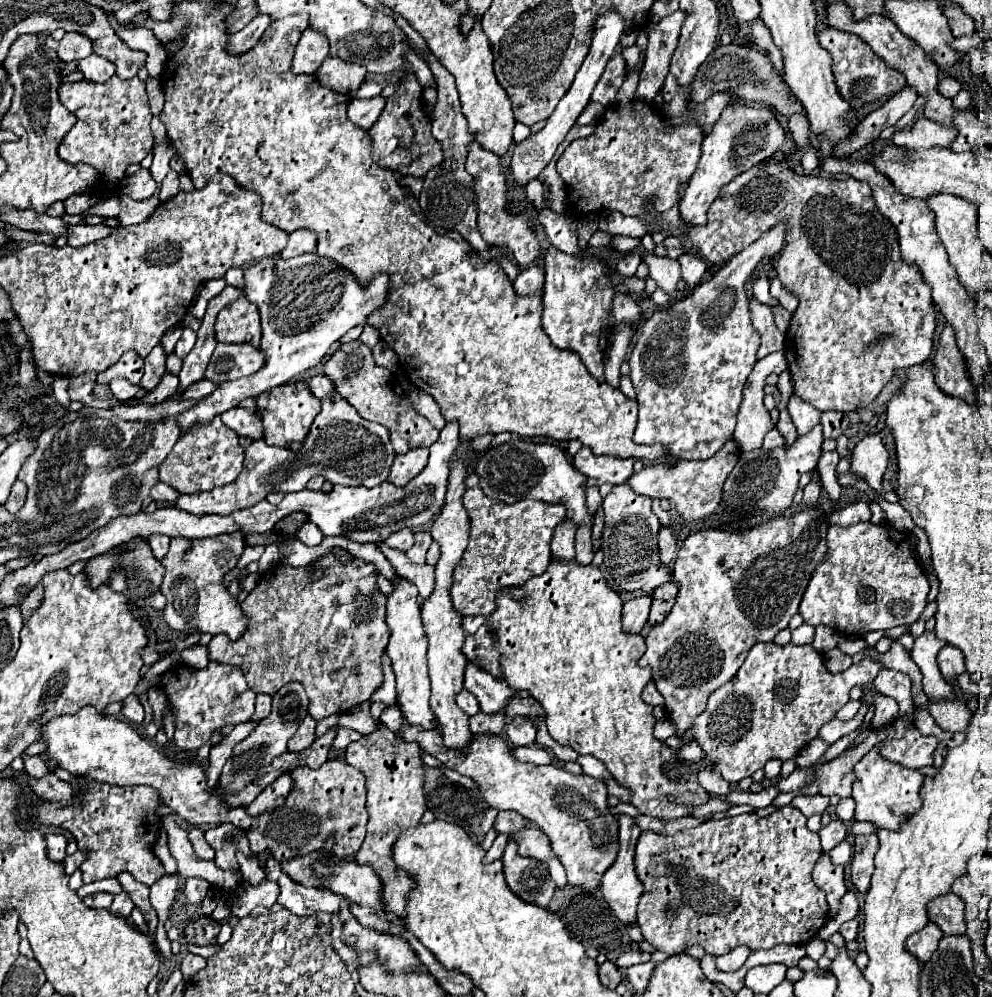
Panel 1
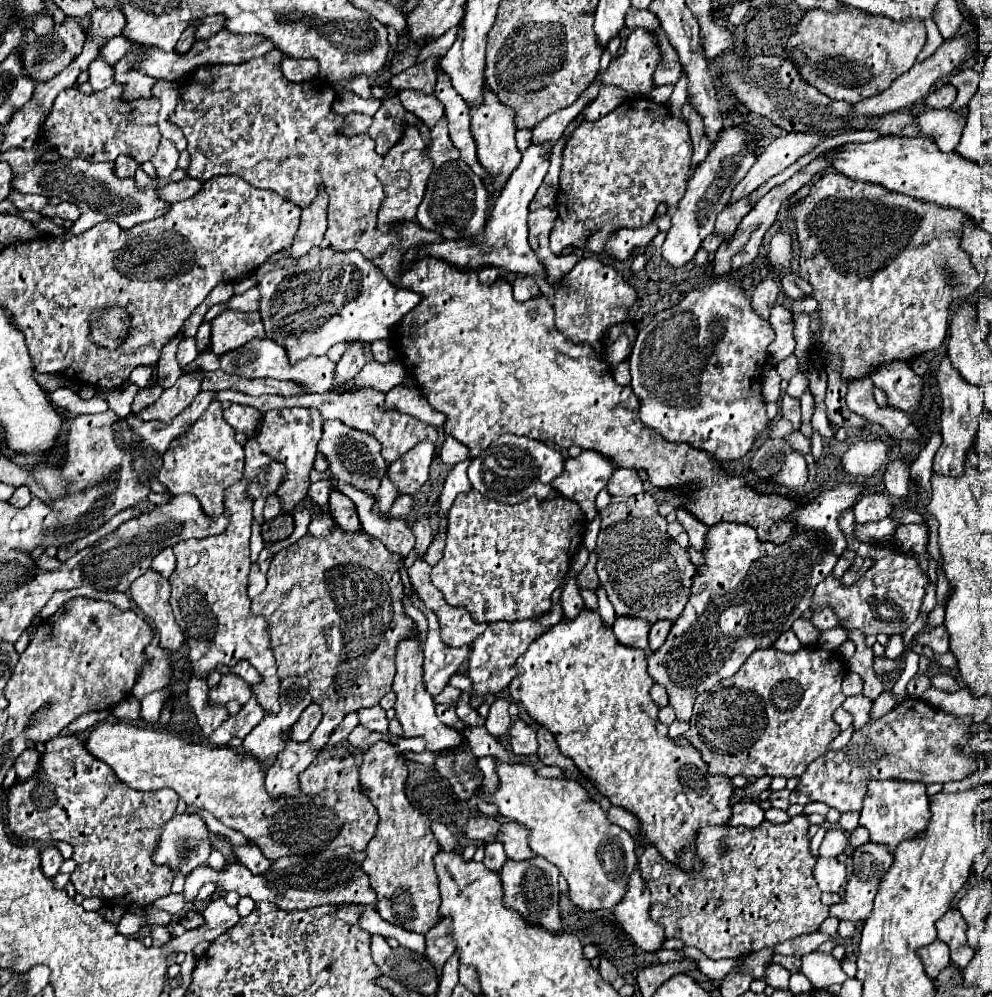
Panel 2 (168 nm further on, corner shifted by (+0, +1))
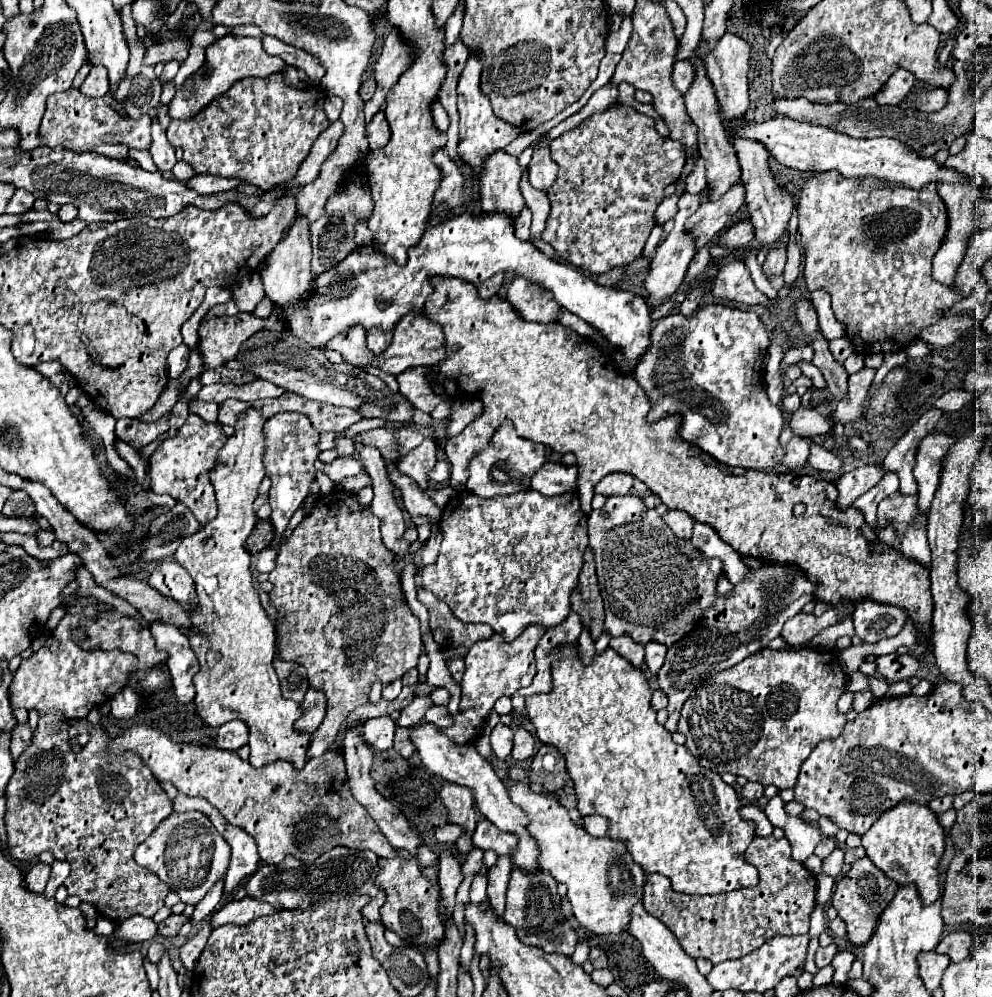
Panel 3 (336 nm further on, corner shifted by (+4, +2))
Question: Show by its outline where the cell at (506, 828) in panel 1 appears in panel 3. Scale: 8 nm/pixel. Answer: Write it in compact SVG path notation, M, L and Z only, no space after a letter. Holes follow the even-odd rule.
M445 824L445 826L439 826L435 836L441 844L455 844L457 838L463 834L463 828L461 826L455 826L455 824Z

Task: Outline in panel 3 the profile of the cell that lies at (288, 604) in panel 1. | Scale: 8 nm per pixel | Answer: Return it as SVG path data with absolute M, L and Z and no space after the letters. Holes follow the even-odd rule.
M343 496L343 500L339 498L329 498L329 500L317 500L317 508L313 514L309 514L291 534L291 538L287 540L287 544L281 546L279 556L277 556L277 566L273 568L273 572L269 574L269 582L273 584L273 590L267 592L269 594L269 602L275 608L275 634L277 634L277 658L279 660L293 660L299 662L307 668L307 676L309 682L321 682L317 684L317 690L321 690L327 696L327 714L323 724L317 728L317 732L311 736L311 742L307 746L307 760L313 758L315 754L323 754L337 738L347 714L351 710L355 710L357 706L367 704L369 700L369 690L373 686L373 682L379 678L379 682L393 682L395 678L401 678L407 670L417 666L419 654L421 654L421 634L419 634L419 618L415 618L415 614L411 612L409 604L403 600L403 592L401 592L401 582L397 576L397 554L387 550L383 540L381 540L381 532L379 532L379 522L377 518L373 518L373 514L369 514L369 506L361 506L357 502L355 496Z

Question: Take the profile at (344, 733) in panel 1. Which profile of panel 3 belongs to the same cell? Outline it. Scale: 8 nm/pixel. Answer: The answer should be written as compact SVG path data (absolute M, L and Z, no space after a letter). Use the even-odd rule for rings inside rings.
M389 716L373 718L373 720L361 724L363 740L375 750L391 750L393 734L395 734L395 722Z

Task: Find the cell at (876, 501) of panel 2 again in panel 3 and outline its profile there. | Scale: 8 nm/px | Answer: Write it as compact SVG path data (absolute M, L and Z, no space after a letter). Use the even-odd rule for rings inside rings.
M899 492L883 498L877 508L879 526L887 526L893 520L893 522L901 524L901 530L905 530L905 526L915 516L917 516L917 496L903 496Z

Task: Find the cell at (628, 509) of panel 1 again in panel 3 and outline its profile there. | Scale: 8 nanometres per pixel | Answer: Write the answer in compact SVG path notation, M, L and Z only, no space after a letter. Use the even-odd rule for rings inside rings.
M635 494L609 496L601 510L591 510L589 514L589 548L595 556L597 578L601 596L605 602L605 630L611 636L631 634L635 642L661 642L671 646L677 638L685 636L697 620L701 620L703 610L713 604L715 582L719 578L721 560L705 558L693 548L689 540L677 538L661 520L661 516L643 504L643 498Z

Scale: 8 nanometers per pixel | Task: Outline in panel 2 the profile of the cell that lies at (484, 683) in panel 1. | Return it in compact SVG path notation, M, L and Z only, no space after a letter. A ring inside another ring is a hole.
M497 699L491 709L489 709L489 717L487 717L487 731L493 735L493 737L505 737L509 727L511 727L511 717L507 713L509 709L509 703L505 699Z

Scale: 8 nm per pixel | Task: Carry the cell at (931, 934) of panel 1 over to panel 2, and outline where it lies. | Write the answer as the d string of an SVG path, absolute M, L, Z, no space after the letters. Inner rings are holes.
M935 941L931 945L925 945L921 947L919 951L919 957L923 959L923 965L925 965L925 971L927 971L927 977L931 981L937 979L937 975L951 965L951 957L949 957L949 947L943 943L943 941Z

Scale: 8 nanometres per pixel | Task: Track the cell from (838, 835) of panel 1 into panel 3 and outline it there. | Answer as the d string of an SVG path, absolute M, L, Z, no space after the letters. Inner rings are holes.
M823 838L819 844L817 844L817 848L815 848L815 854L819 856L819 858L827 858L833 850L835 850L835 840L833 838Z

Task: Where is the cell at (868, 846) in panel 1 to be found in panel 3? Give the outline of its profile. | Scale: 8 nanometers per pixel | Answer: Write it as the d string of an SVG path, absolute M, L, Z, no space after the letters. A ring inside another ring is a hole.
M865 856L861 860L857 860L851 870L847 872L845 878L841 878L835 886L835 894L831 896L831 906L839 912L839 916L845 920L847 924L847 938L861 946L869 940L873 926L877 922L877 914L881 914L881 910L891 902L893 894L897 890L897 884L887 878L885 872L877 870L877 866Z

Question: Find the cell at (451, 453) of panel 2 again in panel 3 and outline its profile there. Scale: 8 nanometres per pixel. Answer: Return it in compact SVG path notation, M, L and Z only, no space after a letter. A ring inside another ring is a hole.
M437 462L435 468L429 472L429 478L435 482L445 482L449 478L449 464L447 462Z

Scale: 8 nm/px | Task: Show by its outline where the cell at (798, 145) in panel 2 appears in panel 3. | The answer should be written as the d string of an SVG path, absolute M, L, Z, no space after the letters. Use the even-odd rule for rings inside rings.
M737 182L733 184L719 200L705 202L687 222L687 230L697 240L697 248L705 246L725 224L731 222L731 218L737 214L737 210L745 202L745 184Z

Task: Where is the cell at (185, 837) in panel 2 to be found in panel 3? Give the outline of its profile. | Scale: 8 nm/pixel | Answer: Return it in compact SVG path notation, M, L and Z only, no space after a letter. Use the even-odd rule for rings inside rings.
M173 812L153 834L135 850L135 862L157 874L185 904L197 904L207 890L225 876L229 864L229 844L217 834L215 826L201 812Z

